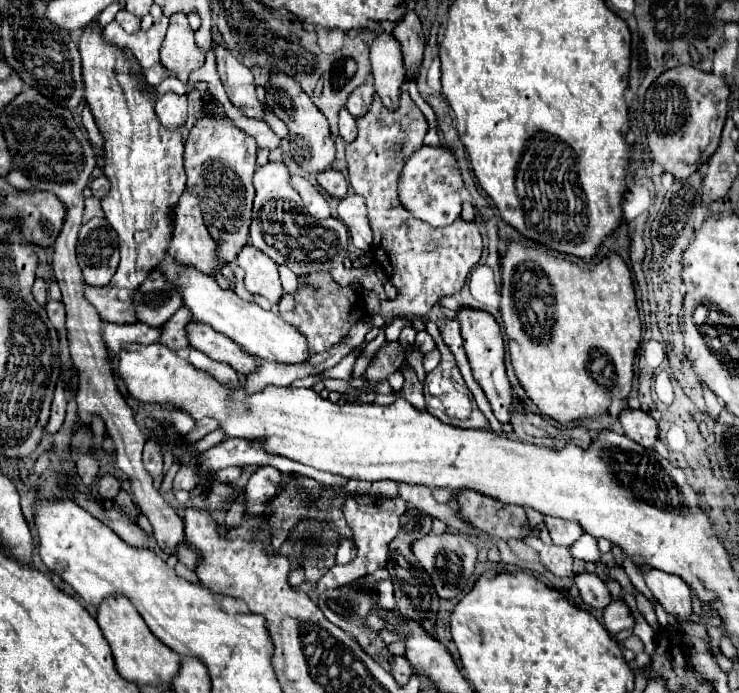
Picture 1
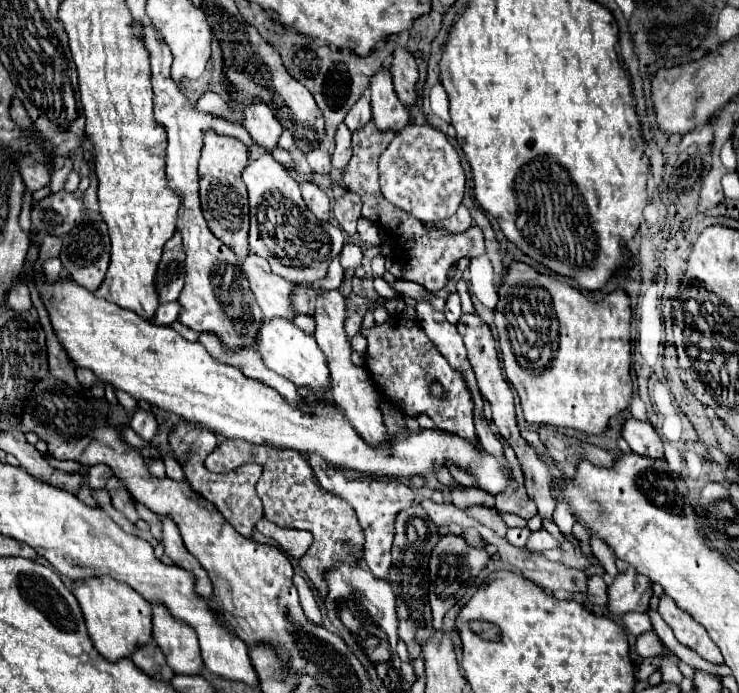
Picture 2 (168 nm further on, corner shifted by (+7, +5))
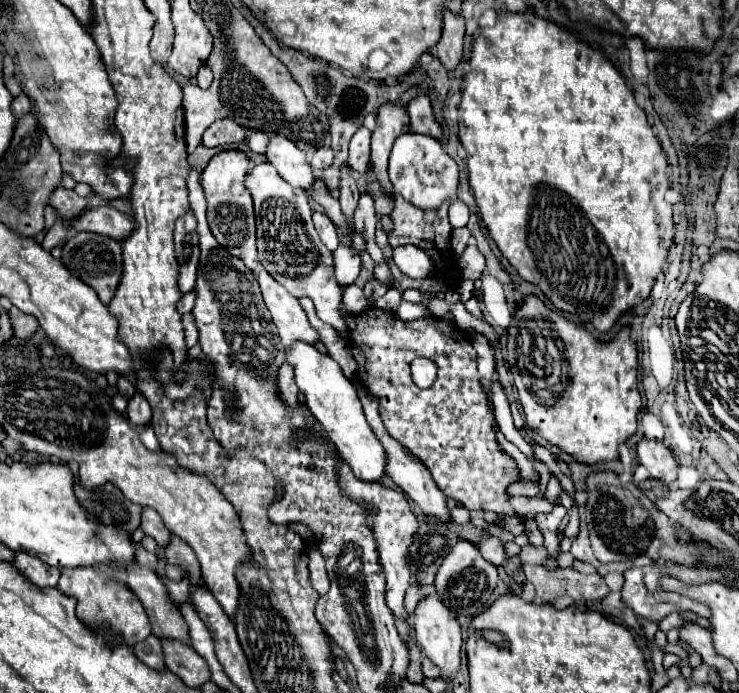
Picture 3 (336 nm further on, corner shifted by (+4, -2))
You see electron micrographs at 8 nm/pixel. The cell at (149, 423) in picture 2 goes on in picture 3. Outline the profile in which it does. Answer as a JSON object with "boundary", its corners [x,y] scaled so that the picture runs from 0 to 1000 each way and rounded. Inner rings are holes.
{"boundary":[[[184,566],[184,571],[176,574],[176,583],[173,583],[173,606],[181,618],[200,618],[203,615],[203,603],[206,603],[206,592],[203,592],[203,583],[200,577]]]}

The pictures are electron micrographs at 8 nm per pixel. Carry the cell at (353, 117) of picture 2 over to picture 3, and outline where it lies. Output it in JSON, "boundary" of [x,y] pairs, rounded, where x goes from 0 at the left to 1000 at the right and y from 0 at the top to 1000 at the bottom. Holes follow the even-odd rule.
{"boundary":[[[484,185],[474,202],[474,225],[471,237],[476,245],[493,251],[501,240],[501,188],[498,185]]]}

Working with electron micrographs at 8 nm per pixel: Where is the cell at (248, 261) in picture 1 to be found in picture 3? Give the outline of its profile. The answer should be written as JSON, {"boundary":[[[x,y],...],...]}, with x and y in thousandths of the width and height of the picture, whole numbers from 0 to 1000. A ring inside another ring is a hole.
{"boundary":[[[360,390],[346,395],[357,436],[368,453],[368,462],[376,473],[376,485],[384,499],[395,496],[395,491],[411,491],[425,496],[433,485],[419,470],[414,450],[409,447],[403,430],[398,430],[392,421],[384,418]]]}

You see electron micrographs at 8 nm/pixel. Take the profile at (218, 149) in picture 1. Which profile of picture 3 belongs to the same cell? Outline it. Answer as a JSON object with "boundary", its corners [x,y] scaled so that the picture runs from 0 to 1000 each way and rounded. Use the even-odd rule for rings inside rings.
{"boundary":[[[298,216],[290,222],[271,254],[271,266],[281,291],[281,323],[292,346],[319,372],[325,372],[338,390],[352,384],[346,369],[346,332],[344,332],[344,303],[341,283],[330,268],[336,248],[336,225],[327,216]]]}

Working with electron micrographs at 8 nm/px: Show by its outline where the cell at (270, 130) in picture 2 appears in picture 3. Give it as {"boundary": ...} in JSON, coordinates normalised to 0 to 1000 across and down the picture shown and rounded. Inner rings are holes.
{"boundary":[[[365,193],[360,214],[360,231],[376,245],[376,251],[395,268],[419,271],[425,263],[422,242],[414,231],[414,222],[384,193]]]}

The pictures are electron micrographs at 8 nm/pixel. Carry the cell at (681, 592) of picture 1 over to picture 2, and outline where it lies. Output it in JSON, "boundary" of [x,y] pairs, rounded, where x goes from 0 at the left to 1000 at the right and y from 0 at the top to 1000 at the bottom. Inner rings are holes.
{"boundary":[[[903,859],[894,861],[894,867],[892,867],[892,885],[900,893],[900,899],[911,908],[913,919],[927,934],[943,939],[959,957],[978,960],[976,939],[970,937],[970,931],[965,931],[965,925],[959,922],[959,916],[951,908],[951,902],[940,899],[927,882],[922,882],[908,861],[903,861]]]}

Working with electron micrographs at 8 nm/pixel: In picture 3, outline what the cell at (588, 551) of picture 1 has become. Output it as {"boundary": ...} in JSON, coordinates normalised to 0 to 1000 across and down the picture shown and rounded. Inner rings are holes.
{"boundary":[[[721,670],[721,675],[731,685],[731,693],[729,693],[731,710],[729,710],[728,716],[731,719],[736,719],[736,711],[739,710],[740,700],[742,700],[743,693],[744,693],[743,678],[742,678],[740,672],[736,670],[735,671],[723,671]]]}

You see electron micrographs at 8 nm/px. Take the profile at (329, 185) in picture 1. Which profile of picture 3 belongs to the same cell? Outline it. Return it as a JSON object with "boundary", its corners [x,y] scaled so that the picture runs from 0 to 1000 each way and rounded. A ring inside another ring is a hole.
{"boundary":[[[436,211],[433,216],[428,216],[425,225],[422,225],[422,231],[419,231],[419,240],[425,245],[444,242],[447,237],[449,237],[449,214],[444,214],[444,211]]]}

